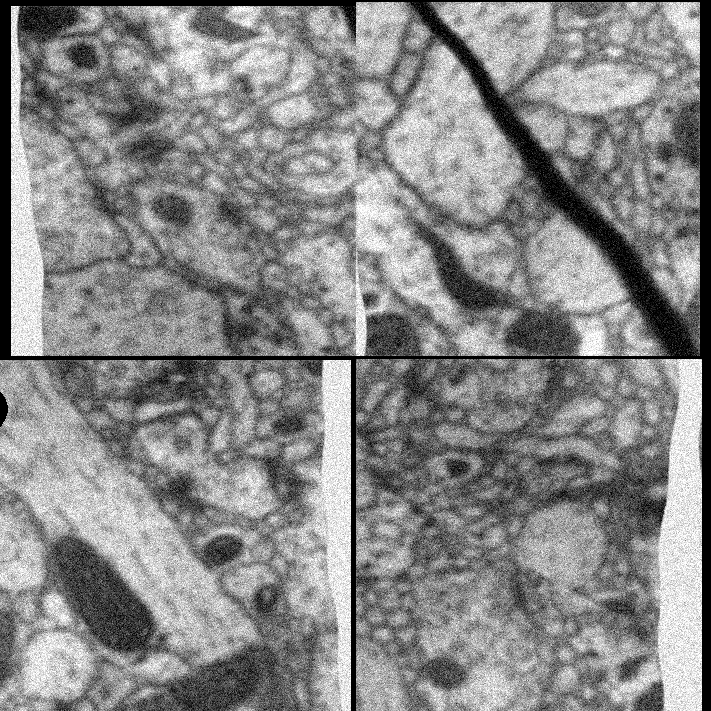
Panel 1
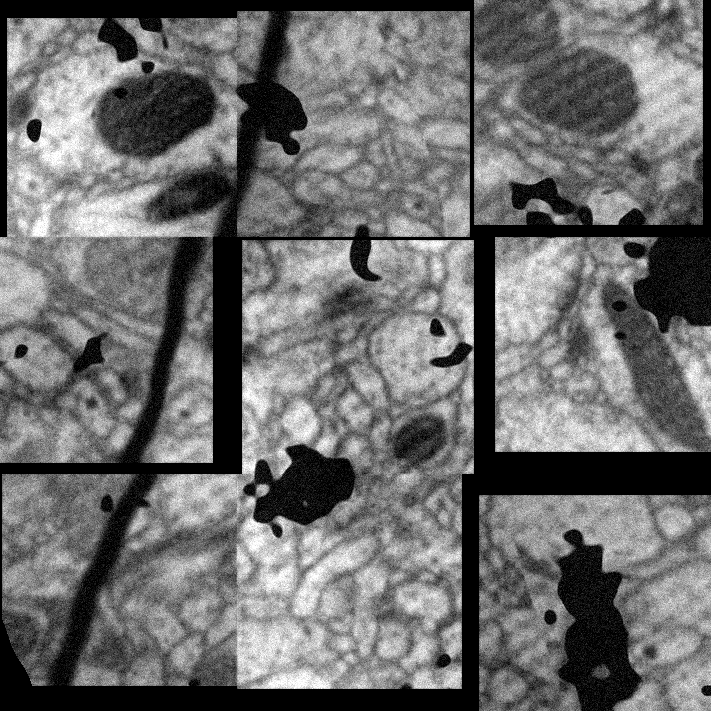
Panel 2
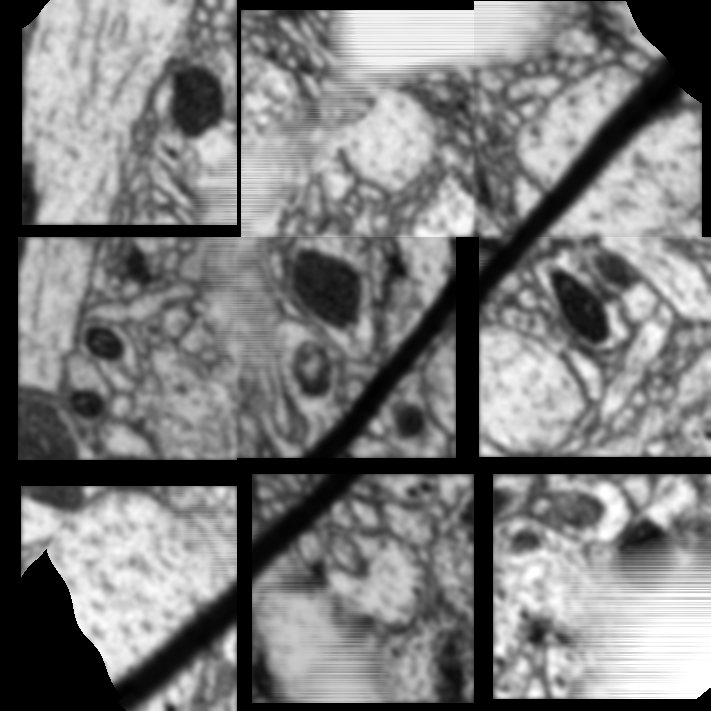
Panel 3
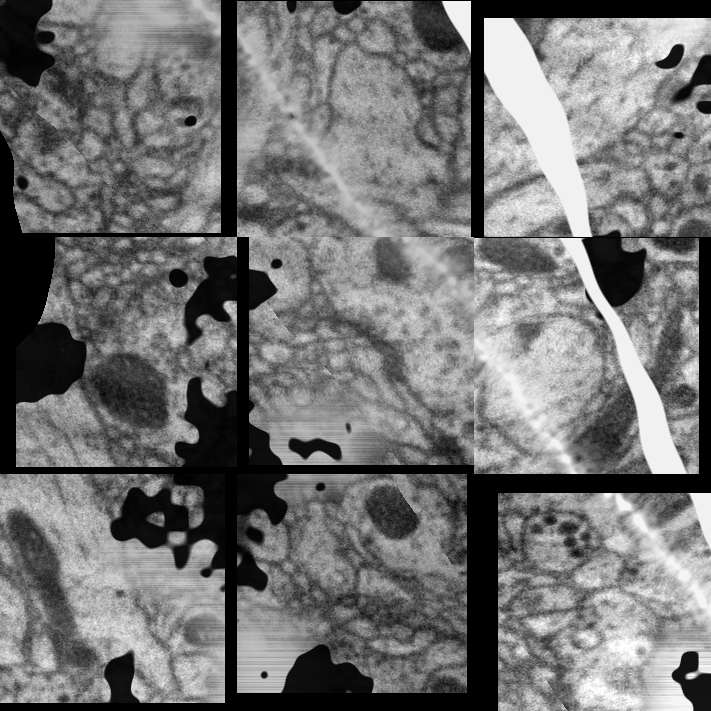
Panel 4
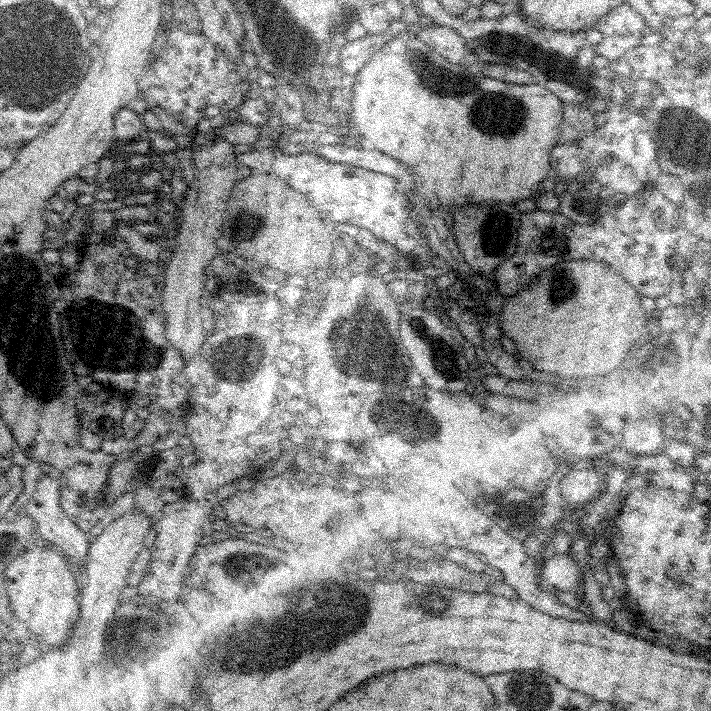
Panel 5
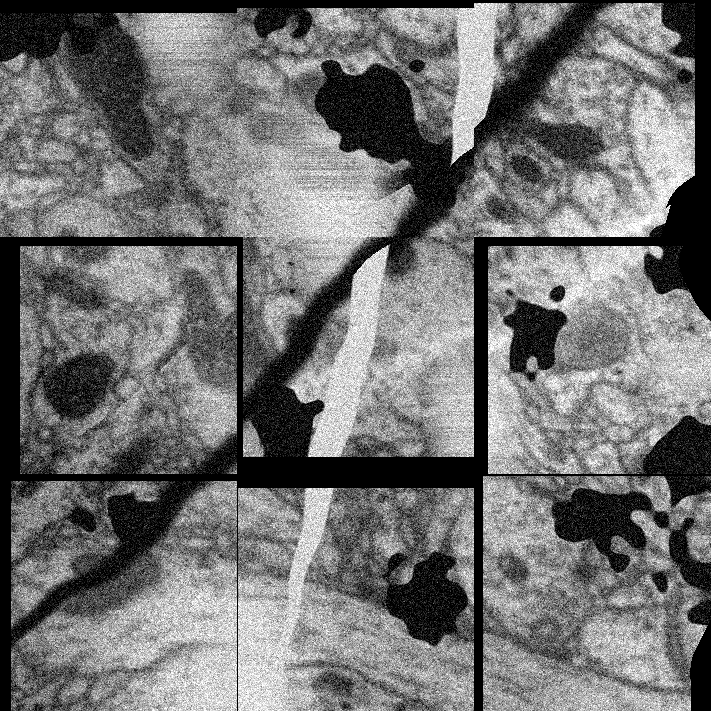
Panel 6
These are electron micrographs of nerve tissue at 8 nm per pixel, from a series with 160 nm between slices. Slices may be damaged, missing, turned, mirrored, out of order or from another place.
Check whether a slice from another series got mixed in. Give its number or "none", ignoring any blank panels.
2

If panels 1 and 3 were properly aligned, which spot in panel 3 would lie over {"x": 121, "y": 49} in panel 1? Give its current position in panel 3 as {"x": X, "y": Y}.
{"x": 343, "y": 383}

